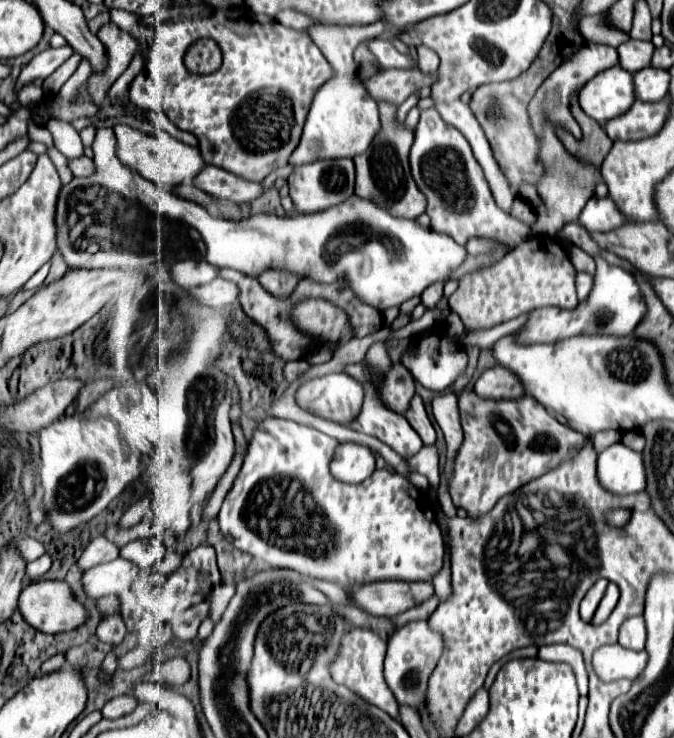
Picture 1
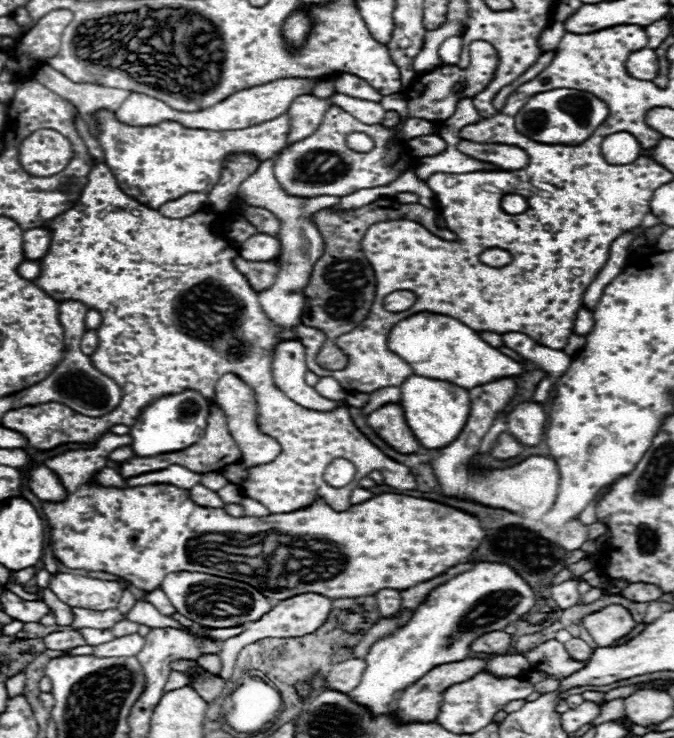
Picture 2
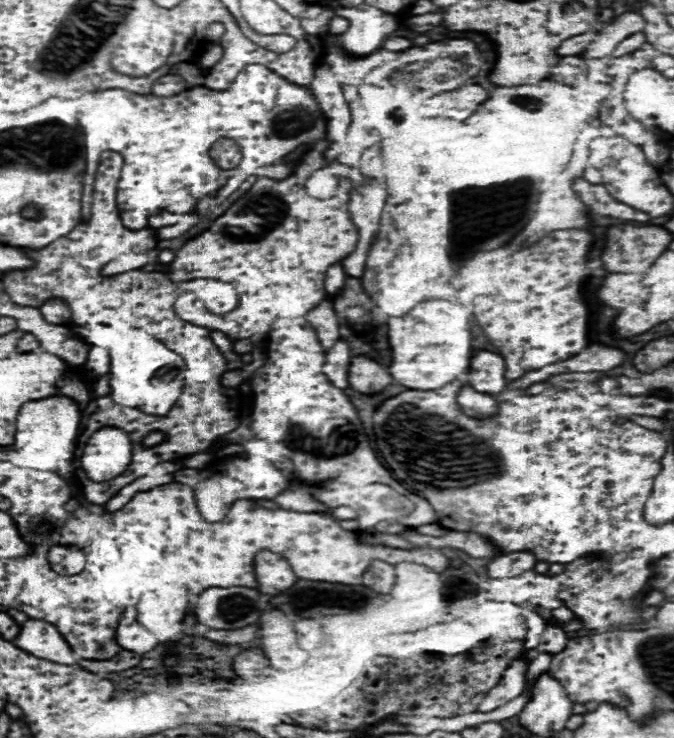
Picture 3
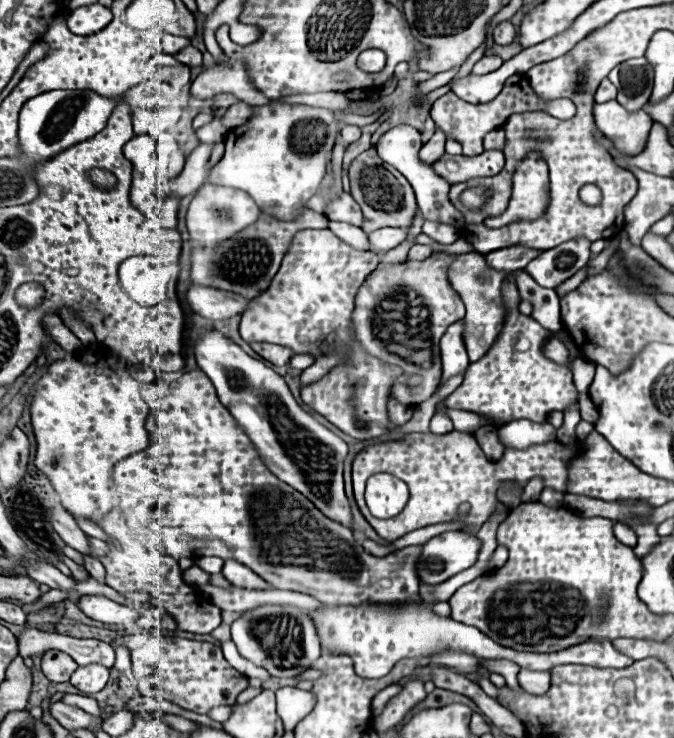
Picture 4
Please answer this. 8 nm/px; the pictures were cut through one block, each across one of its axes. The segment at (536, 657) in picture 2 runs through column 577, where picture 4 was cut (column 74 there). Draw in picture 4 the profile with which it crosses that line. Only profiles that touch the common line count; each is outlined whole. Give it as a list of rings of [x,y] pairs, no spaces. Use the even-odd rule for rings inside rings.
[[[50,650],[42,656],[42,672],[52,682],[68,682],[74,670],[76,670],[76,662],[64,652]]]

